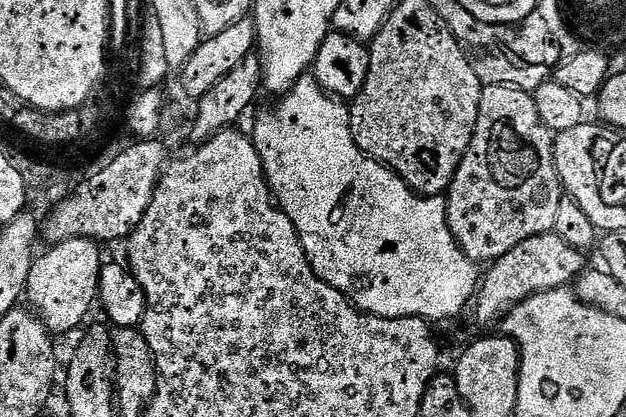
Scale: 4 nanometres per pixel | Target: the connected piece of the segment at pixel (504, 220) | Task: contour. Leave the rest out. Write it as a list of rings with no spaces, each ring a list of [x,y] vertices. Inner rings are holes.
[[[488,83],[483,86],[480,94],[480,114],[476,124],[476,134],[472,136],[472,145],[468,149],[468,154],[464,156],[464,162],[461,163],[456,178],[452,180],[450,188],[446,193],[448,202],[448,226],[452,229],[456,241],[460,244],[460,249],[472,261],[477,263],[491,263],[502,259],[508,251],[514,251],[518,243],[526,243],[528,239],[534,239],[543,233],[553,232],[557,228],[556,220],[560,217],[560,197],[562,198],[562,173],[554,163],[554,134],[551,129],[542,123],[542,115],[538,115],[536,98],[531,92],[524,89],[515,89],[512,85],[505,83]]]

